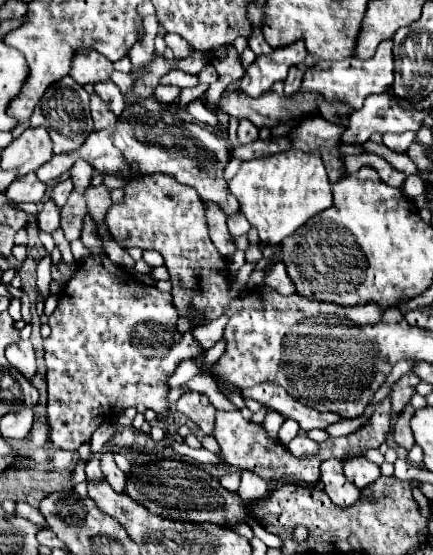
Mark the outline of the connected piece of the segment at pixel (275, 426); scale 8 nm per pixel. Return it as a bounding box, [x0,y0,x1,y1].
[263,413,283,441]

